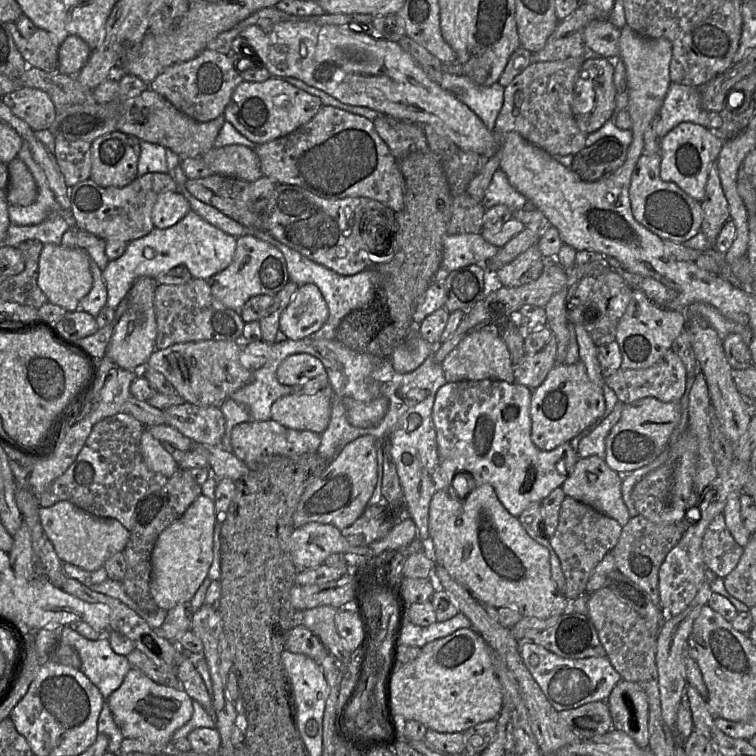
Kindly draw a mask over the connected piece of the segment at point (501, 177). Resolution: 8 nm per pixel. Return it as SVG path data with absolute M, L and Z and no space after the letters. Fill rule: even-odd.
M498 169L492 176L490 184L481 200L487 210L492 206L504 204L511 209L522 209L527 199L511 186L506 174Z

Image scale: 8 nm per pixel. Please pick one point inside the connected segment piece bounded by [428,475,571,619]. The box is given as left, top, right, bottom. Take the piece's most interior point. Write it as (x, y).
(484, 548)

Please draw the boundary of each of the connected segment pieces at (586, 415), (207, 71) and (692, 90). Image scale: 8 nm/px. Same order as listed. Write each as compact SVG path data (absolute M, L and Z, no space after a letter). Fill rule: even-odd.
M583 362L556 364L543 383L532 390L531 439L540 450L551 451L584 431L604 410L603 387L590 380Z
M206 49L189 61L166 68L149 84L149 88L190 118L209 122L223 116L234 90L242 81L231 55Z
M671 82L657 115L656 132L662 138L683 122L699 124L714 131L711 129L708 114L709 112L701 106L698 88Z

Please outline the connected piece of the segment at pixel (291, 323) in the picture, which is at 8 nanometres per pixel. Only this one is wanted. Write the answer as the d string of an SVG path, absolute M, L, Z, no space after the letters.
M312 283L299 286L293 299L281 314L279 329L290 340L310 337L328 318L328 306Z

